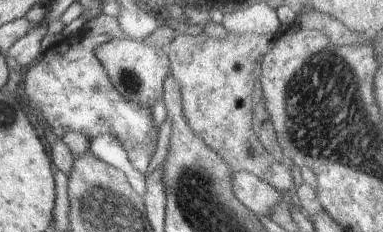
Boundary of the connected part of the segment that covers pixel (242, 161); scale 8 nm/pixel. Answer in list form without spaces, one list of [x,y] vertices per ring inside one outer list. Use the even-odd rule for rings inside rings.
[[[178,31],[176,37],[170,40],[163,49],[169,57],[170,73],[181,87],[183,99],[183,114],[190,129],[211,149],[225,159],[226,165],[232,172],[242,170],[251,173],[261,180],[267,181],[279,192],[292,199],[294,194],[294,181],[290,175],[291,170],[283,163],[275,160],[266,151],[260,140],[252,130],[254,78],[253,69],[255,63],[262,59],[275,44],[277,34],[247,33],[240,35],[229,32],[226,38],[207,36],[205,33],[199,36],[188,36]]]

